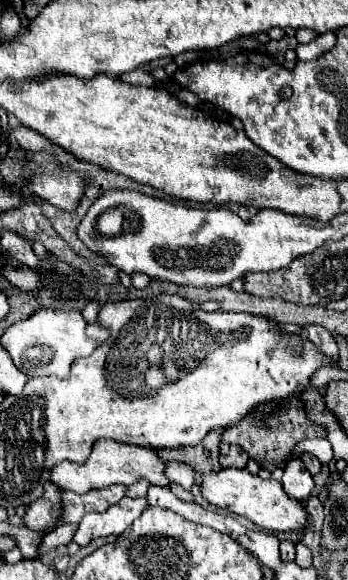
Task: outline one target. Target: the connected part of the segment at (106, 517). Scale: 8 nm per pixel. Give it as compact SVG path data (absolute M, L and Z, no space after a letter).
M123 497L119 503L111 505L103 513L87 513L83 521L79 523L73 541L81 547L89 545L97 537L119 537L135 519L143 515L143 509L147 509L147 497L131 499Z

